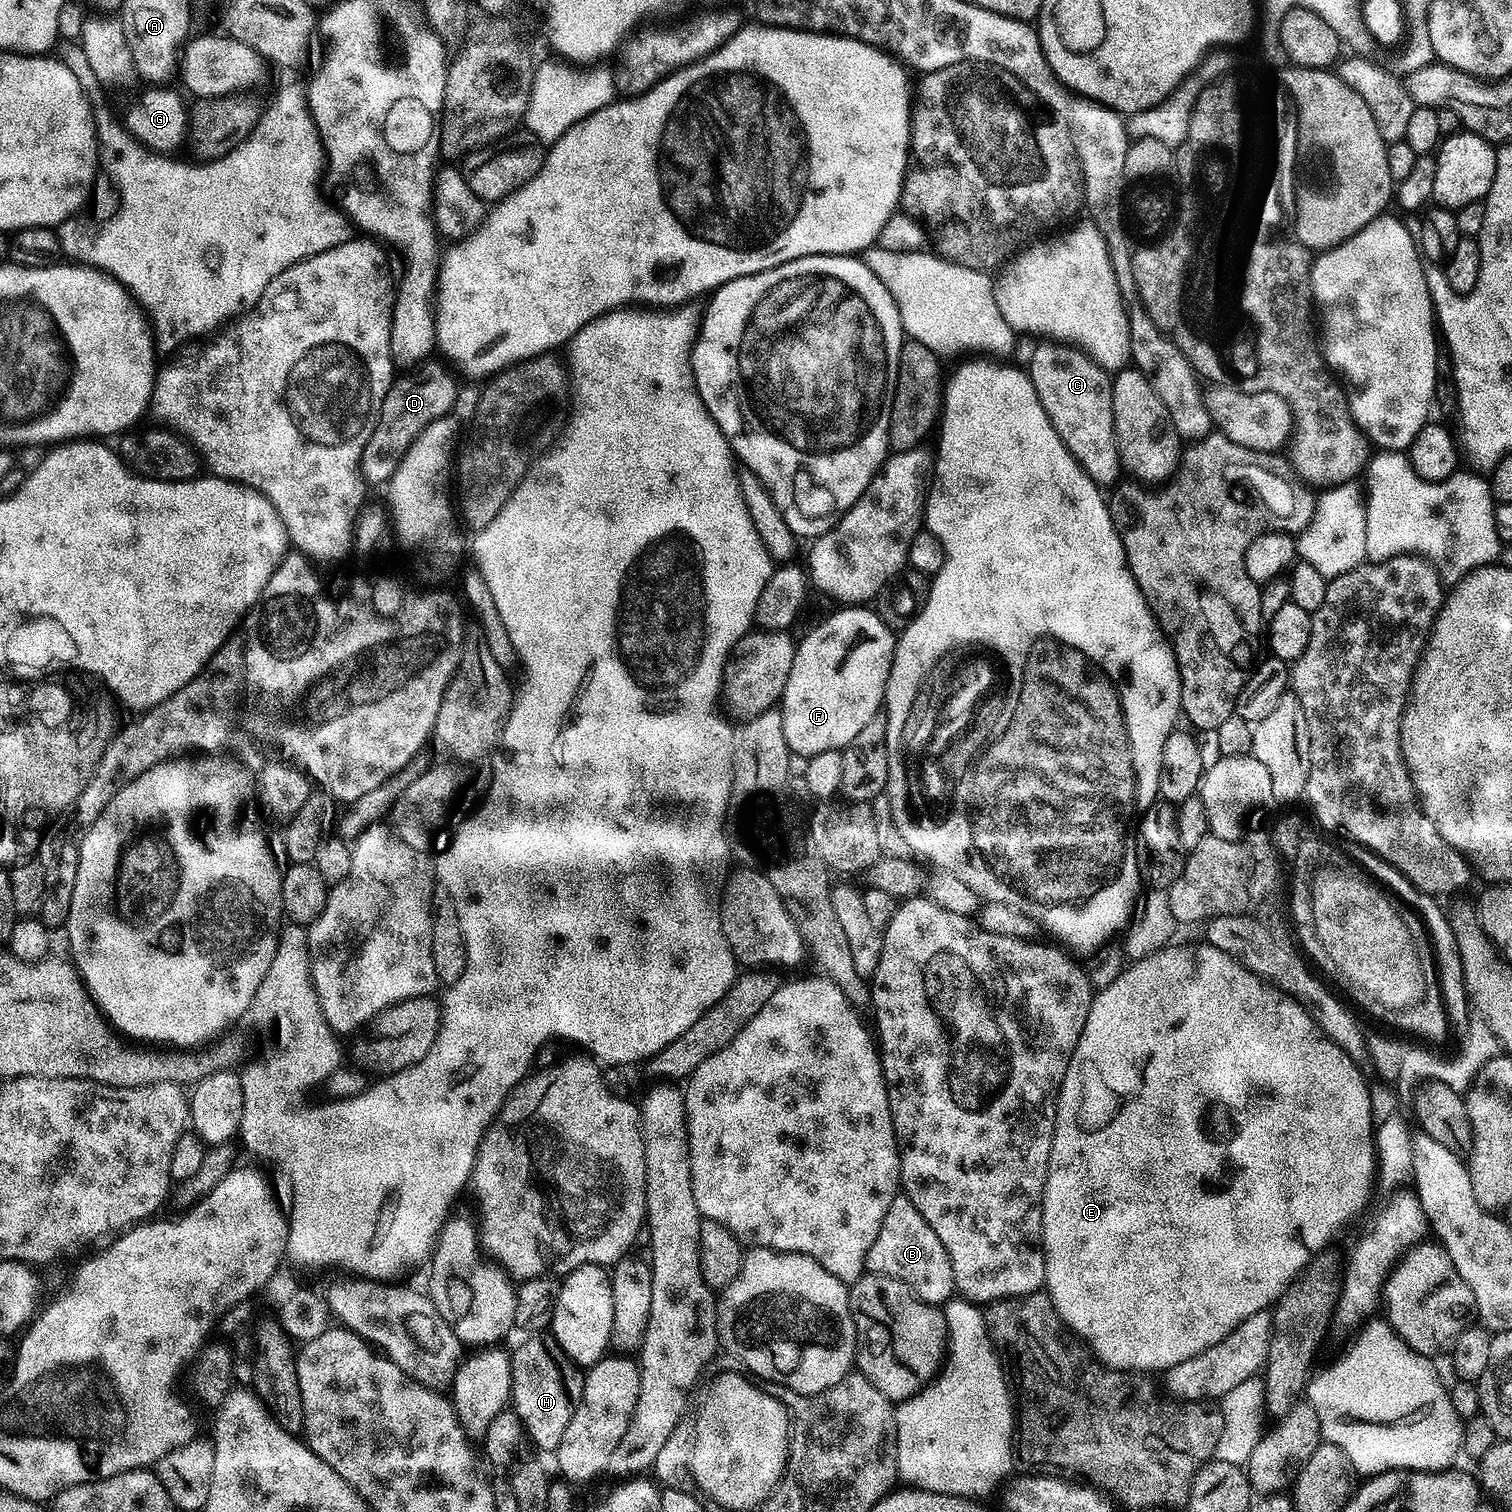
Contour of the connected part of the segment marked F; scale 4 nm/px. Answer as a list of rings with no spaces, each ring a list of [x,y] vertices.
[[[844,606],[833,616],[828,616],[817,628],[799,637],[794,666],[790,666],[790,678],[786,678],[786,690],[782,697],[786,740],[793,753],[807,758],[826,750],[843,750],[868,722],[881,715],[884,687],[892,674],[892,655],[897,637],[893,629],[884,623],[879,611],[868,606]]]

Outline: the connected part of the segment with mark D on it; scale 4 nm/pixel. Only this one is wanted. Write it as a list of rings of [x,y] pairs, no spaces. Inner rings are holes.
[[[435,358],[422,359],[405,376],[397,375],[388,387],[386,398],[382,402],[380,420],[374,426],[374,434],[370,434],[370,442],[366,442],[366,450],[362,450],[360,459],[360,475],[365,485],[387,485],[394,474],[398,462],[406,454],[410,442],[430,426],[438,418],[449,415],[456,404],[456,380],[452,372]]]

